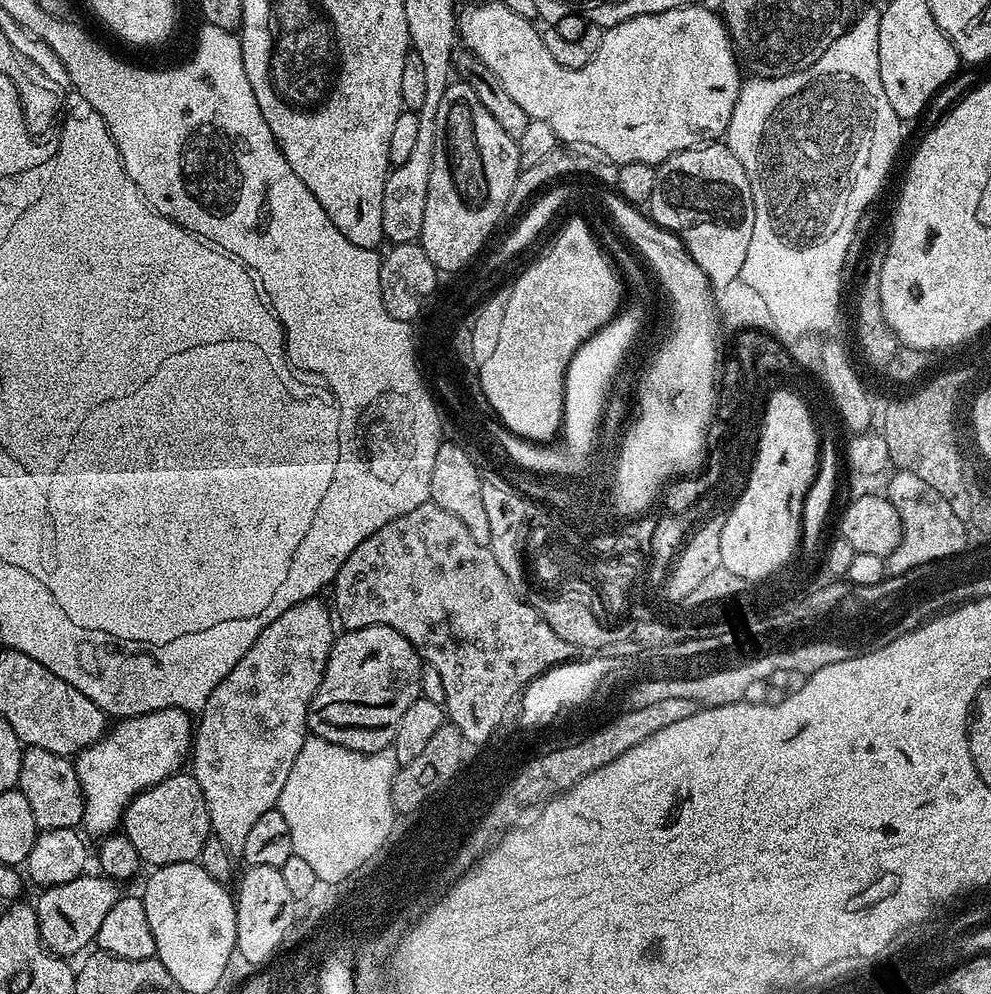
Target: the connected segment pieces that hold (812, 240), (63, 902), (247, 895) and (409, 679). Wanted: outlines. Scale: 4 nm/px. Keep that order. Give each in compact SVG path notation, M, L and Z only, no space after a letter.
M861 11L850 27L810 66L801 72L792 72L788 76L769 76L752 78L740 85L740 98L734 108L734 114L728 123L726 147L742 162L746 170L746 178L750 182L750 190L754 198L754 234L750 238L750 250L746 250L746 262L742 262L740 280L746 287L752 287L759 297L766 302L771 317L776 318L786 333L804 332L805 329L824 328L836 316L836 309L842 305L840 287L844 284L844 263L848 260L848 251L852 248L852 239L856 236L856 227L864 216L864 211L872 204L872 199L884 188L888 180L888 171L900 152L900 127L902 121L886 99L886 90L882 90L882 74L878 74L878 26L880 12Z
M85 874L65 884L53 888L44 888L41 896L34 901L34 909L40 920L40 937L49 952L57 956L72 958L75 952L91 945L98 934L98 926L102 926L102 918L110 914L110 906L118 899L117 881L109 880L103 874Z
M248 866L243 869L244 877L240 885L234 888L236 901L236 948L242 950L247 960L256 966L264 966L269 963L281 951L282 945L288 940L295 920L296 899L294 894L286 887L280 869L274 866Z
M366 626L341 631L332 641L324 677L312 699L311 731L326 742L355 752L377 752L391 748L398 734L398 722L402 722L402 714L410 710L415 700L421 699L421 667L422 661L414 645L390 626Z

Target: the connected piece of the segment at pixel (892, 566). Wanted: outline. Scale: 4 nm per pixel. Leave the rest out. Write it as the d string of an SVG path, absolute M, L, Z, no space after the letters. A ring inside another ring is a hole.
M903 470L892 473L892 481L888 484L886 497L900 516L900 541L894 551L886 557L887 575L906 576L916 567L930 566L935 560L944 560L947 556L956 558L965 551L968 536L964 533L965 521L960 520L954 510L950 510L950 502L934 490L927 482L920 482Z

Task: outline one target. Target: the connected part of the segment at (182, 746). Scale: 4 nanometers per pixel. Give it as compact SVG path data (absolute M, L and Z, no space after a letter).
M163 708L141 716L120 718L113 724L116 725L113 728L111 725L100 739L95 740L89 748L81 750L74 760L84 795L82 828L89 837L92 835L96 836L95 838L103 838L113 835L121 827L128 803L139 792L144 792L166 778L170 778L175 772L181 771L190 760L194 739L194 720L181 708Z

